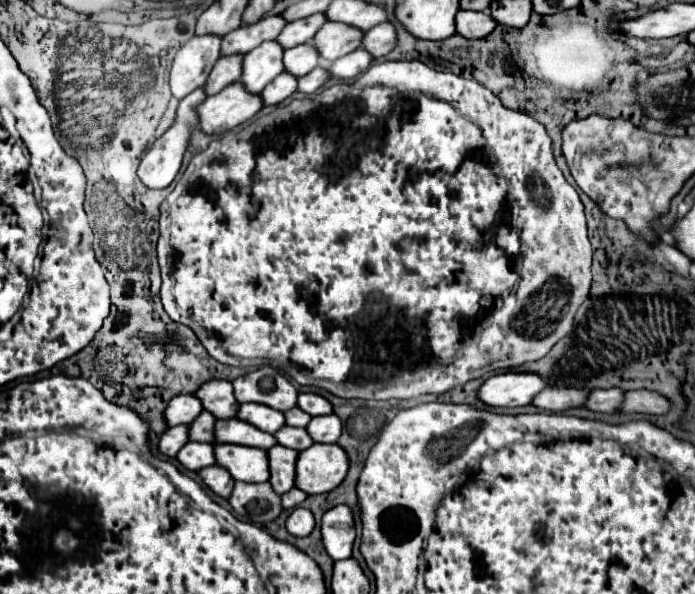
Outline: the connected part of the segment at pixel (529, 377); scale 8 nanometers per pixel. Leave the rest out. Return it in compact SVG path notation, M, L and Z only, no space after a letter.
M504 372L490 376L478 396L488 406L526 406L546 388L544 376L538 372Z

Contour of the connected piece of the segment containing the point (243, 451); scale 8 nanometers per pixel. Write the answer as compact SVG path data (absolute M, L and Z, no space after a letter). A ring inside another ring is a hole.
M216 444L216 464L224 466L234 480L242 482L266 482L270 478L268 454L262 448L240 444Z

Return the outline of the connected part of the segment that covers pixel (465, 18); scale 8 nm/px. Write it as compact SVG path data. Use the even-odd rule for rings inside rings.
M460 10L456 18L456 32L464 38L484 38L496 28L496 20L486 12L472 12L472 10Z

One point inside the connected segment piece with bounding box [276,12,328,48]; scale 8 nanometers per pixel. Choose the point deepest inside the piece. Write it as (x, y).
(300, 31)

